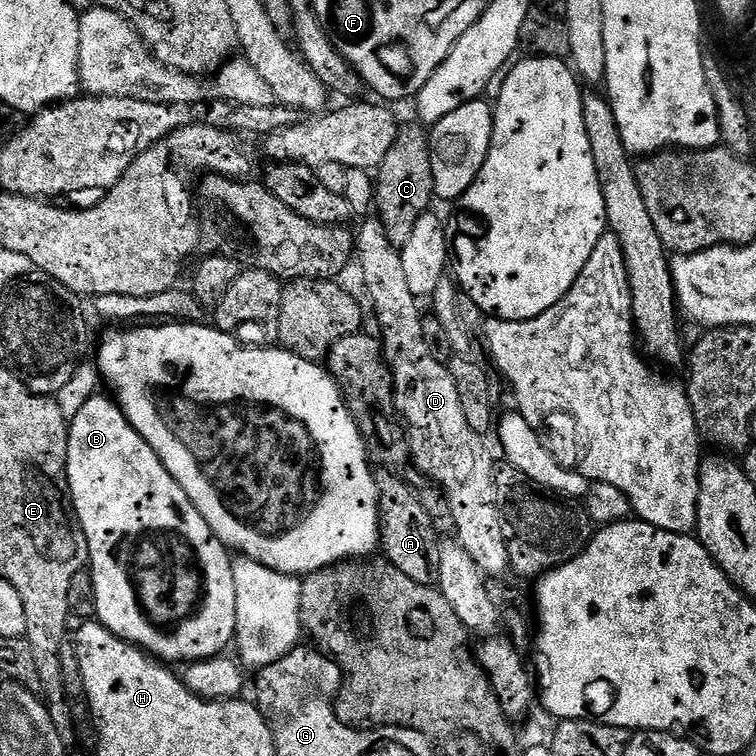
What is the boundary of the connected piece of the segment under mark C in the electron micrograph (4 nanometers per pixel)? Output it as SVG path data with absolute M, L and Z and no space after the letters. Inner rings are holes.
M419 123L404 124L396 141L390 146L390 152L380 163L375 173L376 203L374 212L382 222L390 242L402 246L410 238L418 218L429 211L434 204L434 170L430 162L432 146L430 136Z

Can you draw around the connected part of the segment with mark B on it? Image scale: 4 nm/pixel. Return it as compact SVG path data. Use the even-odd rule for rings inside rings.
M97 394L88 399L86 406L78 410L68 429L68 494L72 497L72 511L76 513L76 521L86 534L88 543L88 568L92 573L96 603L95 619L118 638L144 649L149 656L161 662L177 660L180 666L184 666L194 660L209 660L211 656L219 656L227 649L224 647L227 644L229 647L236 638L234 598L238 594L238 572L234 567L233 553L213 534L210 526L206 526L206 518L202 518L194 502L186 498L186 490L182 490L182 486L174 482L166 466L162 466L158 454L154 454L146 438L142 438L142 434L134 430L134 426L128 421L115 399L103 395Z

